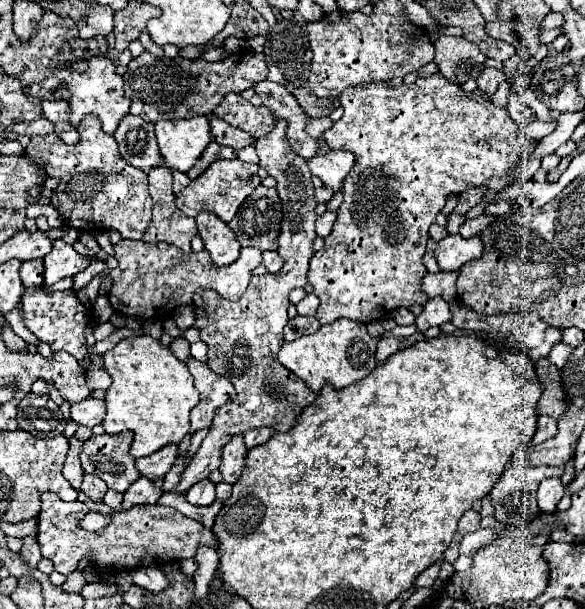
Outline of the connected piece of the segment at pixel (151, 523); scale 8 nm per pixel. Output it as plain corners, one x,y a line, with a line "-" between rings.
45,492
41,496
41,512
37,526
37,542
43,558
49,558
55,564
55,570
61,574
71,574
79,560
91,554
95,572
111,572
111,570
133,570
141,566
161,566
179,562
185,558
193,558
199,546
217,548
219,540
215,534
197,524
193,518
179,514
173,508
165,506
137,506
131,510
117,510
111,518
111,524
97,530
87,532
79,526
77,520
79,502
63,502
57,494

